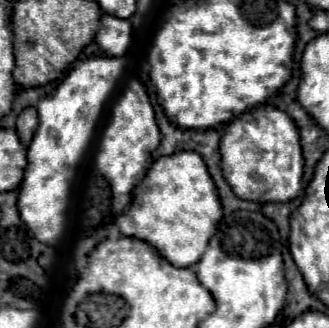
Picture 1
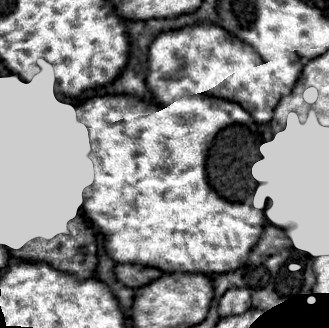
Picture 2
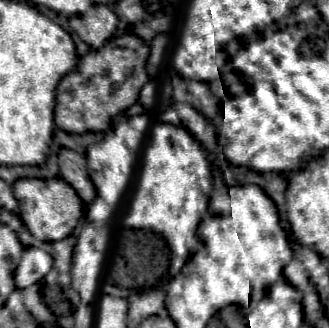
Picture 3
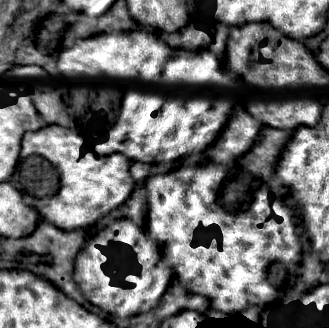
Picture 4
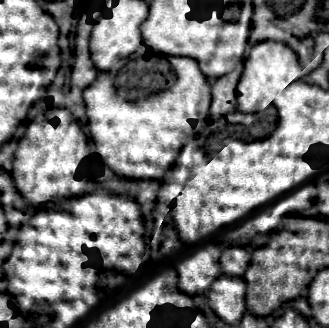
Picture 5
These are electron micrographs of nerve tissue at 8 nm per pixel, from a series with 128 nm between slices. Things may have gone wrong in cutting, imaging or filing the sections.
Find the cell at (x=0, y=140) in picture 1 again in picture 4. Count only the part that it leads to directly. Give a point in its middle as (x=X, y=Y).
(x=160, y=0)

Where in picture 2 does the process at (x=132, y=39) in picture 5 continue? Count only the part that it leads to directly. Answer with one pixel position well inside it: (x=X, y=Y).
(x=277, y=24)

